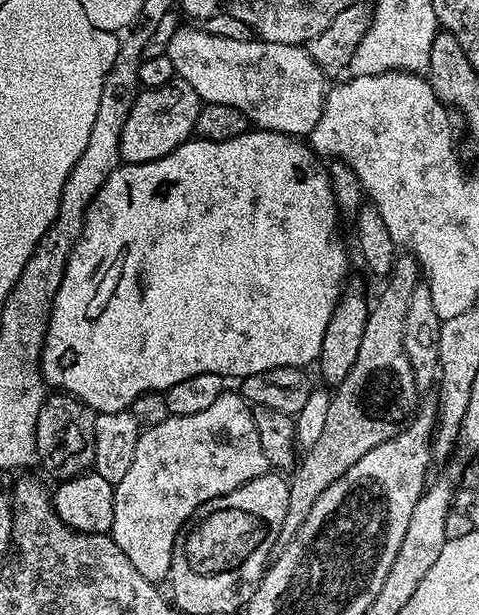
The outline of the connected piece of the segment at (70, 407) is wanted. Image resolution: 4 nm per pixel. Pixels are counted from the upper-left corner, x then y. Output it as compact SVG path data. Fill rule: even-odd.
M52 395L45 400L36 420L36 459L57 482L87 474L94 466L94 427L97 414L74 397Z

